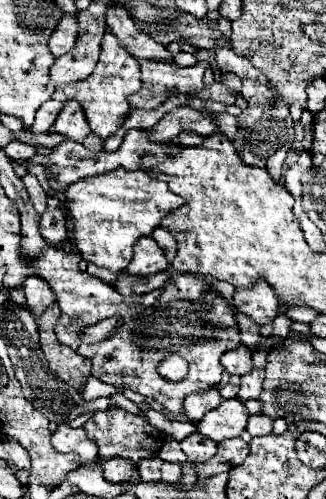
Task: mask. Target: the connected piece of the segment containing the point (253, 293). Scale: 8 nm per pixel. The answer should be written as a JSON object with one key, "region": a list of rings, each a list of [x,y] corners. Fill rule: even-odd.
{"region":[[[257,280],[249,288],[237,288],[233,294],[233,304],[239,312],[251,316],[259,326],[271,322],[279,314],[279,300],[265,280]]]}

